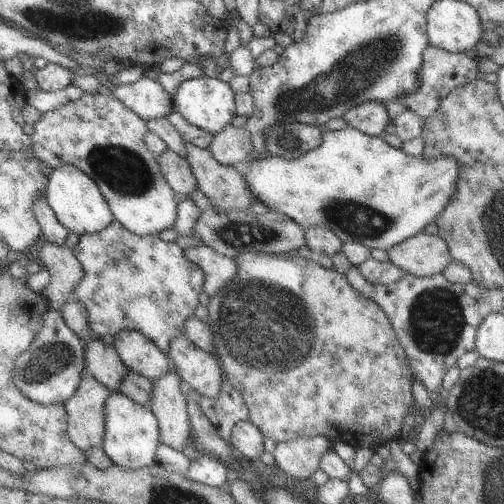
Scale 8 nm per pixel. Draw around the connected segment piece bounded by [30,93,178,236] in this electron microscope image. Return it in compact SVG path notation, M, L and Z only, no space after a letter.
M98 93L84 95L60 108L48 110L48 112L42 113L40 119L33 124L33 129L34 132L30 136L32 154L42 164L46 163L50 168L74 165L88 174L100 188L114 218L126 230L138 236L146 236L158 235L160 232L174 227L178 220L178 198L161 173L157 157L144 142L144 135L149 131L148 127L138 114L132 112L113 94L110 96Z

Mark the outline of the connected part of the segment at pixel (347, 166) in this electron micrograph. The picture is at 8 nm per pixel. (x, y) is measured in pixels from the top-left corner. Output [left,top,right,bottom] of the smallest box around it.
[244,125,460,251]

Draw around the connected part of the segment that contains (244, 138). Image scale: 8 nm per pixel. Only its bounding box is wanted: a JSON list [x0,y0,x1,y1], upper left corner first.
[209,123,252,166]

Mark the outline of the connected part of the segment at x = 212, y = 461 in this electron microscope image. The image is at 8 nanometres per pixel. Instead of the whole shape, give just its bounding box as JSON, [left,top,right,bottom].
[187,454,228,488]

